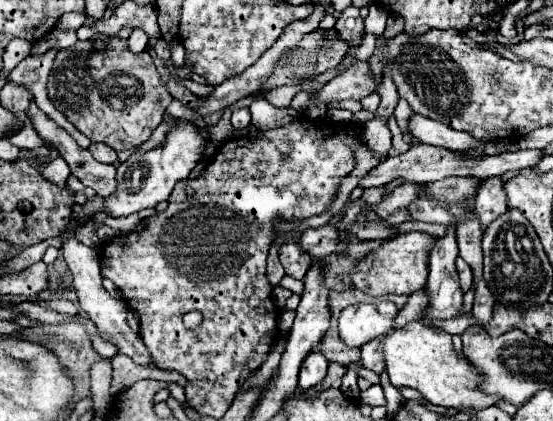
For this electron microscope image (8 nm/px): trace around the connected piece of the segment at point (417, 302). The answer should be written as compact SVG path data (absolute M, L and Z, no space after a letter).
M420 290L420 292L412 294L412 296L410 296L410 300L408 300L408 304L400 310L400 316L396 318L394 328L402 328L404 324L408 324L408 320L422 320L424 304L428 302L426 298L428 298L428 294L426 294L424 290Z

